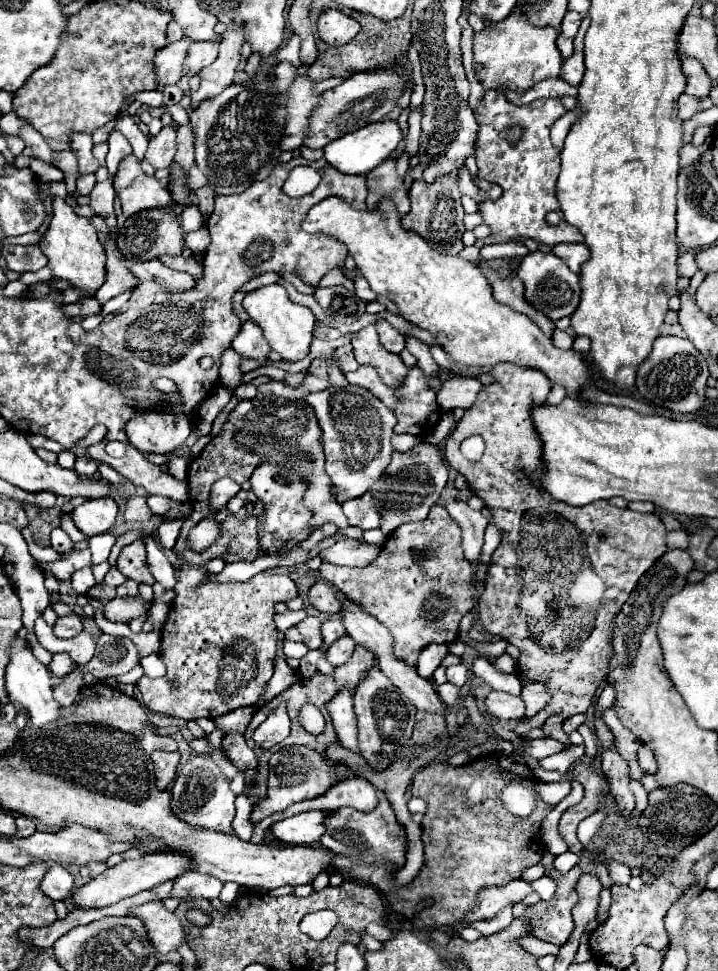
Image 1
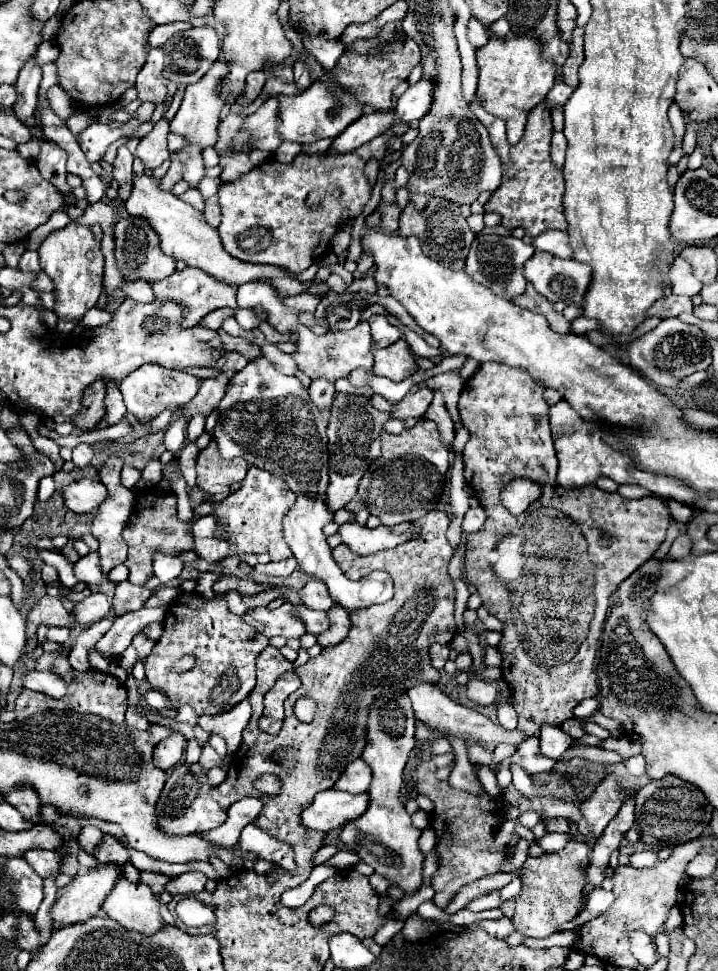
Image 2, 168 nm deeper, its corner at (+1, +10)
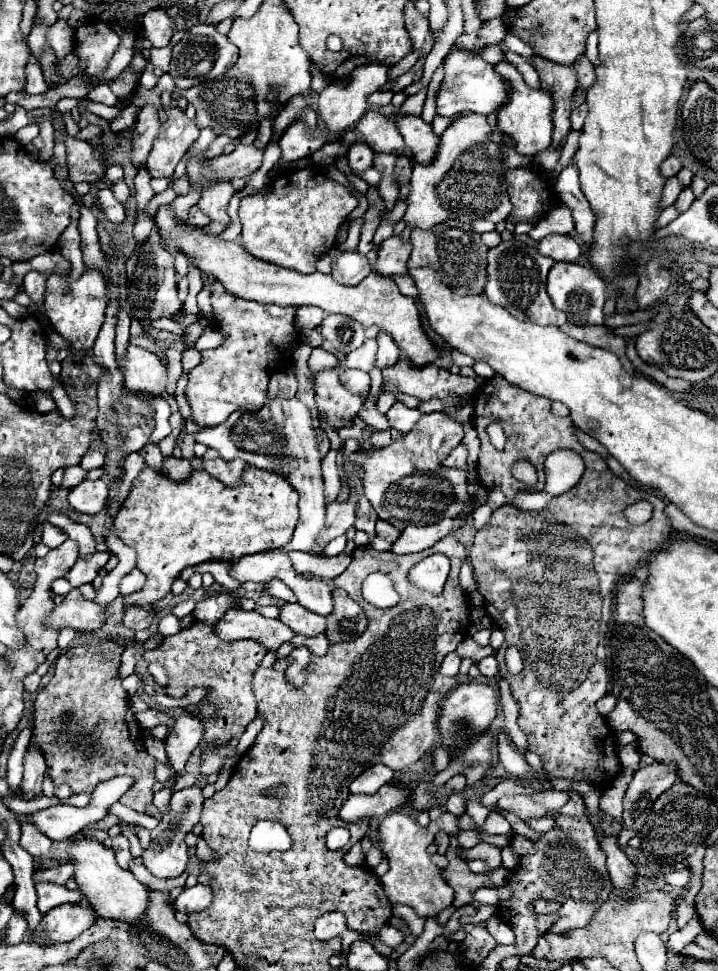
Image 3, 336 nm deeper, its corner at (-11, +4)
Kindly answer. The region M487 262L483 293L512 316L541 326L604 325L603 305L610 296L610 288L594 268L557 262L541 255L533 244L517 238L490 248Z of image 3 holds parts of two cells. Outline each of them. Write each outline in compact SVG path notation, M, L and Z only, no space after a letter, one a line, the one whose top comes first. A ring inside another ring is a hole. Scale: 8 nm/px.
M517 238L502 241L487 253L487 279L483 293L493 304L503 306L512 316L534 322L535 325L565 328L568 316L555 308L546 291L546 278L556 260L541 255L537 247Z
M554 262L546 278L546 291L555 308L568 316L568 324L604 325L603 305L609 298L609 285L592 267L576 263Z

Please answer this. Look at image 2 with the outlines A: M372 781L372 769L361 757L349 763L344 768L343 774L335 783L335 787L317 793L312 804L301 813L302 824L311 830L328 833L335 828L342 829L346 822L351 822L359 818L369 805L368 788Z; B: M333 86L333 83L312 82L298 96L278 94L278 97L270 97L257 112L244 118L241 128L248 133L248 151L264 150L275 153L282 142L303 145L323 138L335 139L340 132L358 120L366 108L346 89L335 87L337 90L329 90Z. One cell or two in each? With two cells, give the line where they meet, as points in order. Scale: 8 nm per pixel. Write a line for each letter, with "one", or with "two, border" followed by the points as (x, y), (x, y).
A: two, border (334, 788), (350, 793), (367, 791)
B: two, border (278, 97), (277, 130), (282, 141)

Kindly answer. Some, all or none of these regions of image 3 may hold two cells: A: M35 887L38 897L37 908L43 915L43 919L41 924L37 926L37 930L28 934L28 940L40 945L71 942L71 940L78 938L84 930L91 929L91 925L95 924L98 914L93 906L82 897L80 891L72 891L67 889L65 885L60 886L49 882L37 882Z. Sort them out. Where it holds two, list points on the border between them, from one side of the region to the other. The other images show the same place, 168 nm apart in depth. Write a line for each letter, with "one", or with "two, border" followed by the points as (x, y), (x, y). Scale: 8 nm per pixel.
A: two, border (83, 898), (77, 903), (58, 905), (43, 915)

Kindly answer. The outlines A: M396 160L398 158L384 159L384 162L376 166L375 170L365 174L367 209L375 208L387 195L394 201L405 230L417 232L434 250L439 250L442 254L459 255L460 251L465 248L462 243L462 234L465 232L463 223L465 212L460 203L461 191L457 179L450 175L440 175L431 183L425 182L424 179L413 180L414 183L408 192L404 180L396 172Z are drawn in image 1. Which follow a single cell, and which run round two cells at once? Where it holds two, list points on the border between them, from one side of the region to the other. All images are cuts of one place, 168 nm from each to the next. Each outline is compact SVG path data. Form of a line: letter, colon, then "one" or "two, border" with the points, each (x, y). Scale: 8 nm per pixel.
A: two, border (409, 192), (410, 208), (401, 217)

